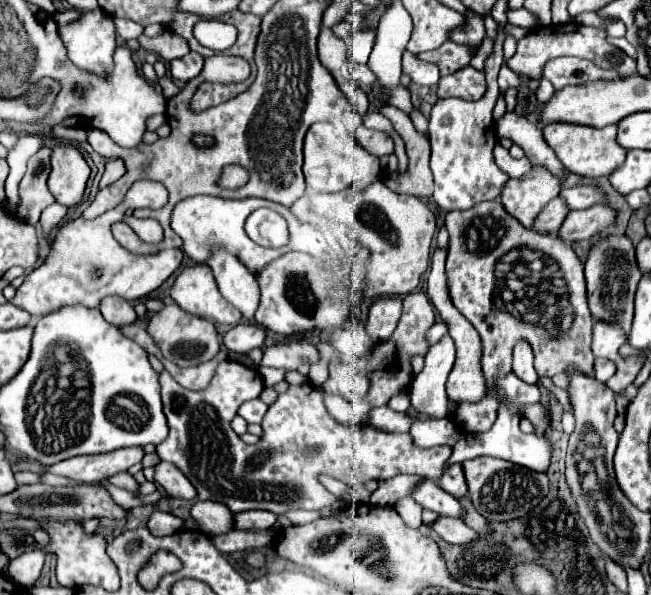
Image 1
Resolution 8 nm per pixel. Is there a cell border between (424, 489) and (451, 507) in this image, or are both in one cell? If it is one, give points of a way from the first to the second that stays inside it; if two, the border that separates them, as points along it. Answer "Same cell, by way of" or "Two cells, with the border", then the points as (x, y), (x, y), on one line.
Same cell, by way of (446, 500)

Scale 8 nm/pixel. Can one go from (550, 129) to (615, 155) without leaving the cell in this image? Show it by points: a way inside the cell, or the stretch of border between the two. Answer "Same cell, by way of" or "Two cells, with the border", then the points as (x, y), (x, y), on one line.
Same cell, by way of (552, 136), (584, 134)

